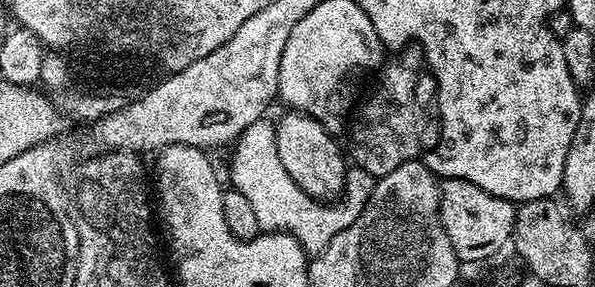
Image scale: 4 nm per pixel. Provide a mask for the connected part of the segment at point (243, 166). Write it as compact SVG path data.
M268 117L255 120L255 124L245 129L232 147L233 163L229 166L232 189L243 192L251 203L262 231L290 234L299 240L306 255L320 254L331 240L335 240L335 236L339 236L339 232L343 232L343 228L351 228L351 224L355 224L367 200L371 200L375 180L371 172L353 168L346 173L345 188L336 204L326 204L307 196L279 161L279 151L275 148L275 125L269 121Z

